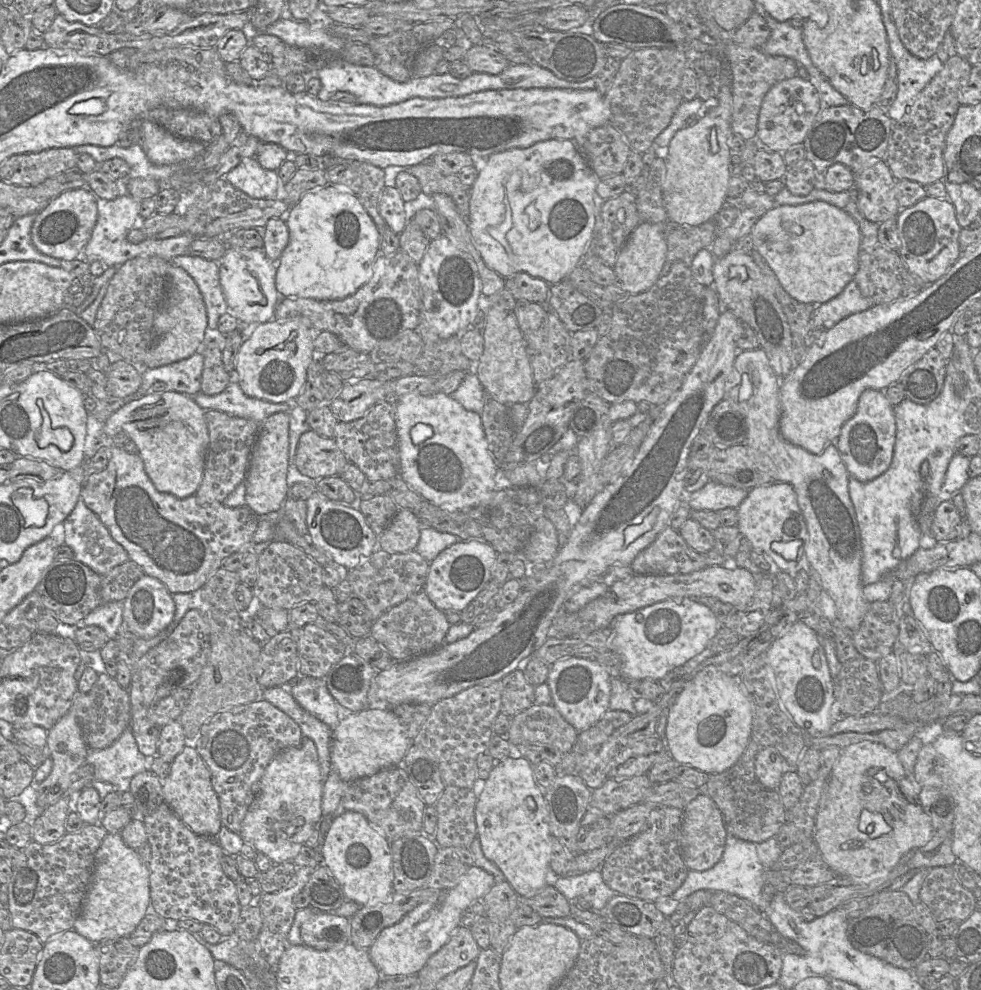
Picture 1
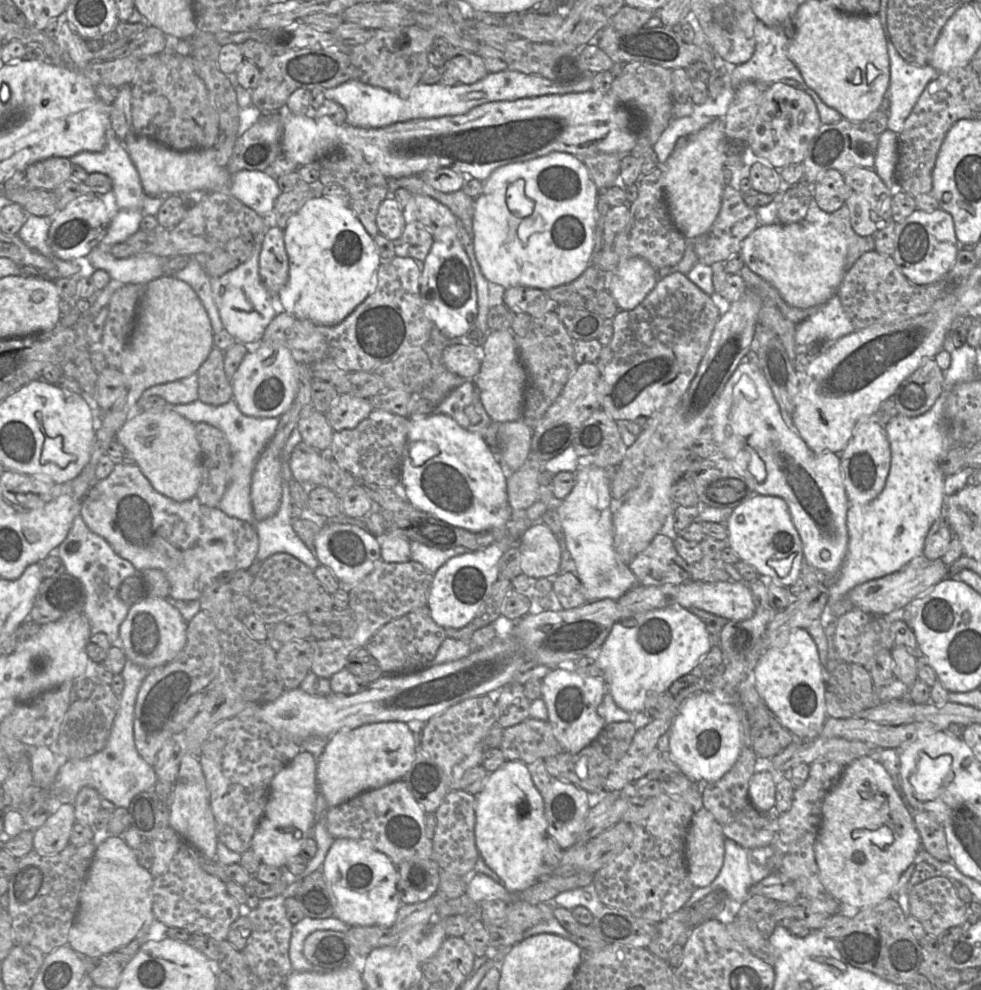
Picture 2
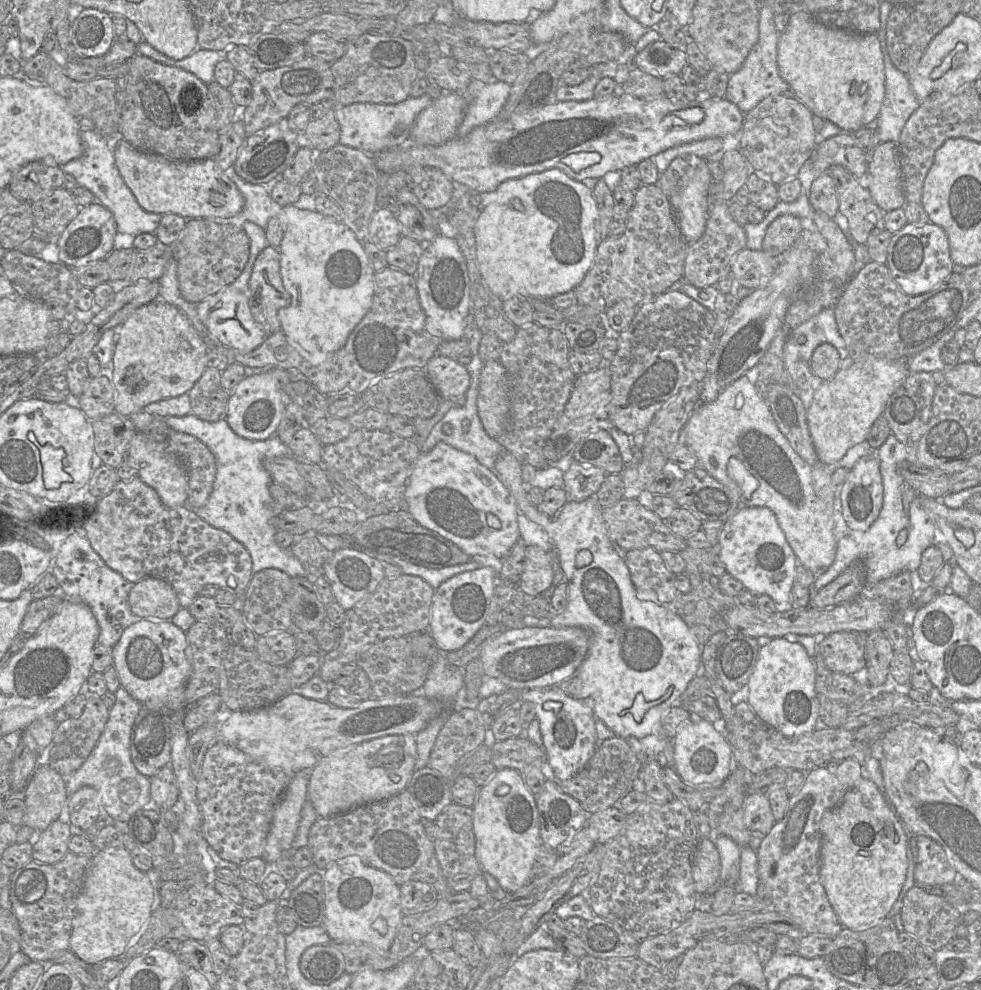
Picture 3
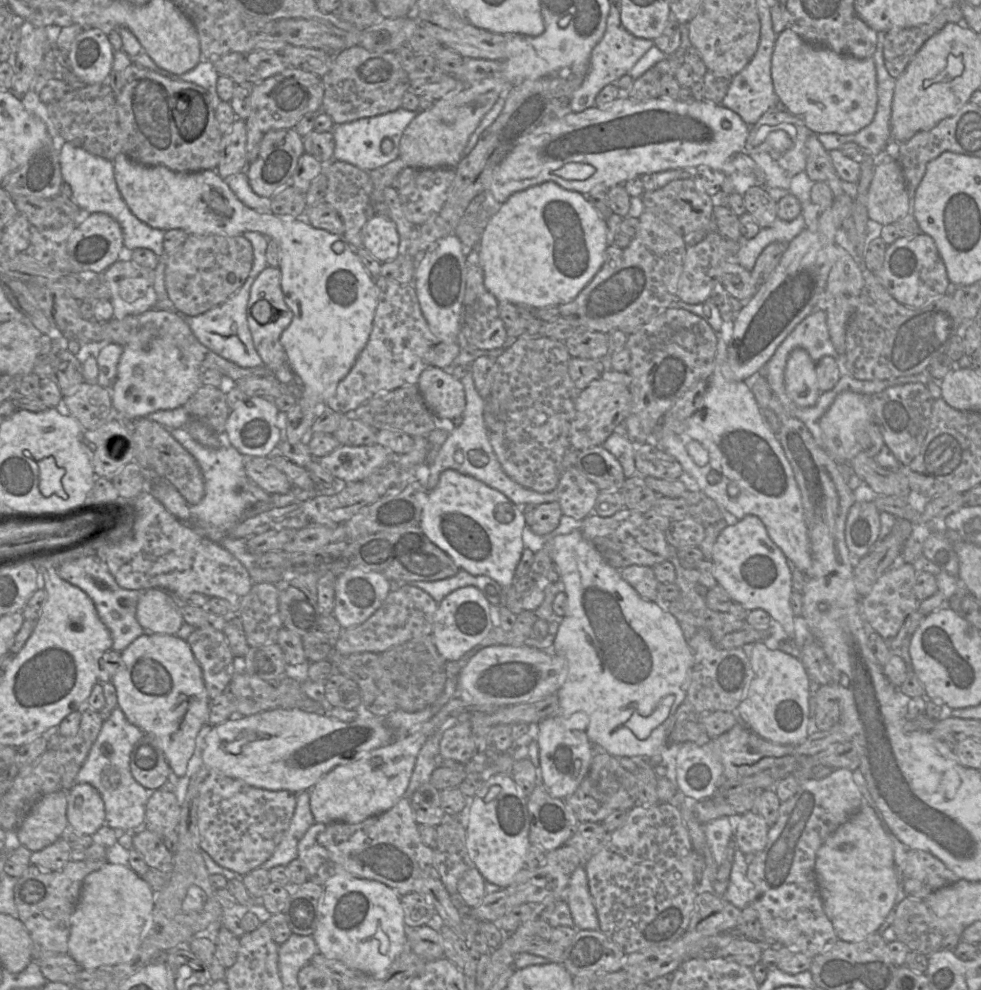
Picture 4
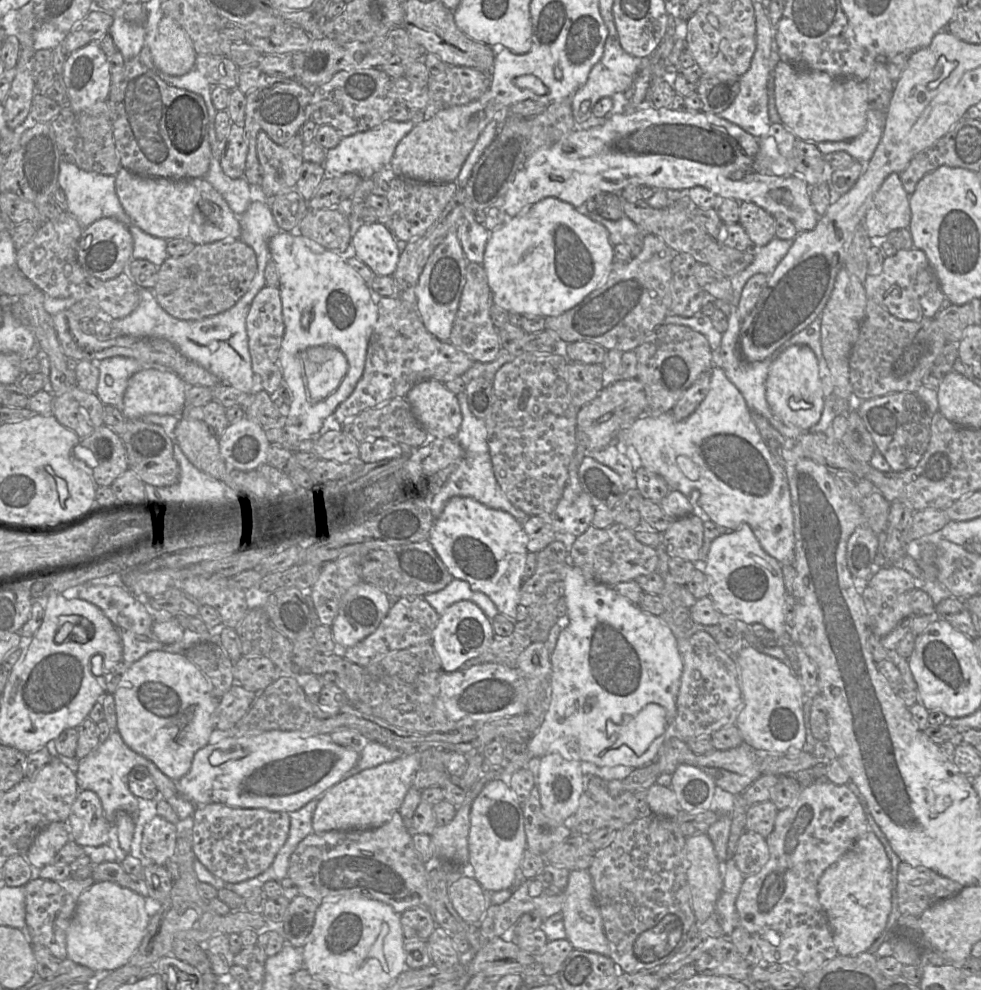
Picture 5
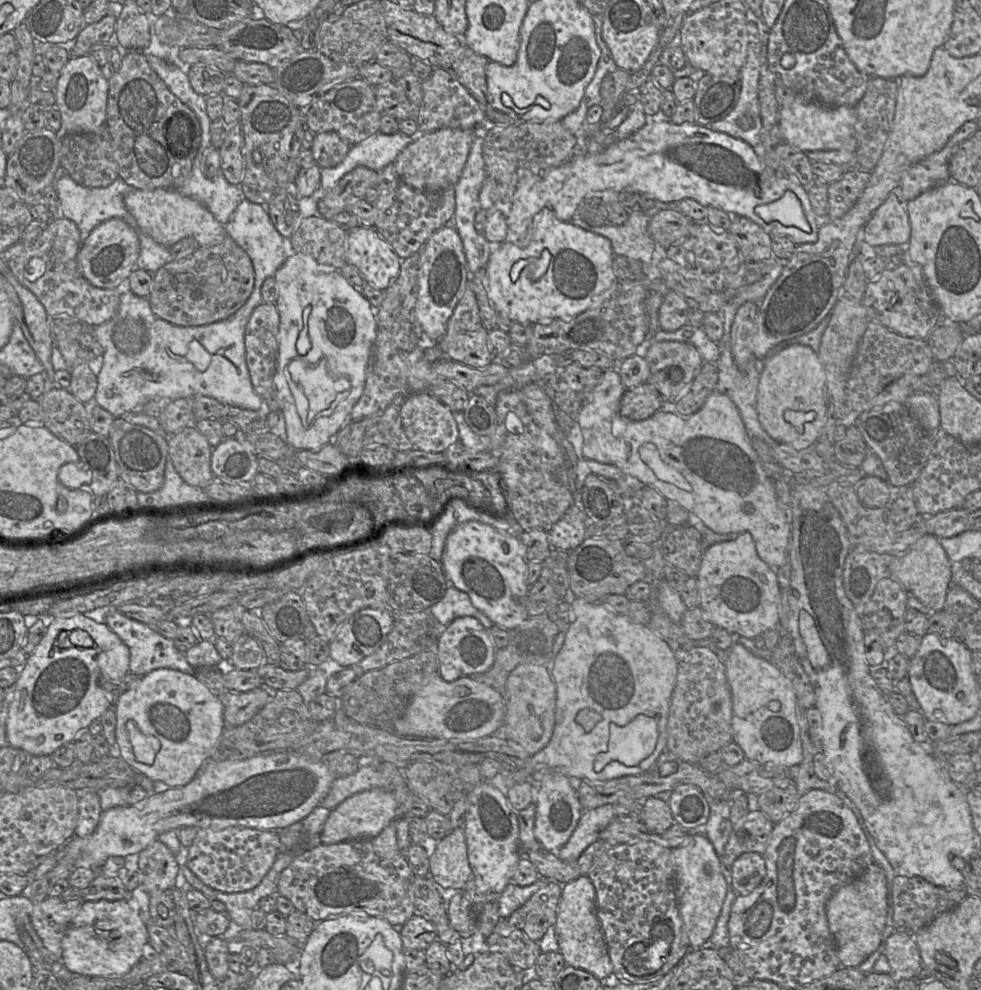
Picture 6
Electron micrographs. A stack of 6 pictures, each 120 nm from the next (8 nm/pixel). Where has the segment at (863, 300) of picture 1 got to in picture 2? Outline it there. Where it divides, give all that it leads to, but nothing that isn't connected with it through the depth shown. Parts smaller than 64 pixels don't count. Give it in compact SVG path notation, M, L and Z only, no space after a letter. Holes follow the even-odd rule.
M834 295L797 328L796 353L807 354L806 345L815 339L825 340L820 347L820 353L824 353L837 340L853 331L853 325L845 313L838 295Z

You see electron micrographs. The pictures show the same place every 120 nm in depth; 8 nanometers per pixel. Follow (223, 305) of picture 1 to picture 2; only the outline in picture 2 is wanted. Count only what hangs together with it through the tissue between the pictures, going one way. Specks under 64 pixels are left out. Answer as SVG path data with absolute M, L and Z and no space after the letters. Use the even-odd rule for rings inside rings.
M191 257L188 264L175 276L194 289L208 313L214 334L220 332L223 329L223 323L212 294L212 279L197 262L196 257Z

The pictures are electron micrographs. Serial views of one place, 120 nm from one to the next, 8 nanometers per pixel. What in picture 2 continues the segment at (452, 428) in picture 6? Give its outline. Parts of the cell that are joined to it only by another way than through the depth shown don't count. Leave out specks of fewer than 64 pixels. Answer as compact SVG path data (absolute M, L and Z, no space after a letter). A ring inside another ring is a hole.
M456 344L443 352L445 367L452 373L475 380L483 361L483 348L473 344Z

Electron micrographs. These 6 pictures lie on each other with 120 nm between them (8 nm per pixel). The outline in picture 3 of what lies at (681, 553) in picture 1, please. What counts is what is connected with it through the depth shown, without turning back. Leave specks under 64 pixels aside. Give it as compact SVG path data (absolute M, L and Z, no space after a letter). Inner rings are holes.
M652 547L629 550L625 552L625 563L638 591L657 597L663 605L677 597L675 575L666 567L661 552Z

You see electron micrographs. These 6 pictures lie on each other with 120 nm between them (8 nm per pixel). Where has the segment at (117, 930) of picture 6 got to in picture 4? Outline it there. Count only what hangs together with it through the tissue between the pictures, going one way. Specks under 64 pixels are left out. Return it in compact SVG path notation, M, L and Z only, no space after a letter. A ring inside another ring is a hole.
M106 862L84 880L71 916L68 954L85 970L131 961L152 926L152 889L129 865Z

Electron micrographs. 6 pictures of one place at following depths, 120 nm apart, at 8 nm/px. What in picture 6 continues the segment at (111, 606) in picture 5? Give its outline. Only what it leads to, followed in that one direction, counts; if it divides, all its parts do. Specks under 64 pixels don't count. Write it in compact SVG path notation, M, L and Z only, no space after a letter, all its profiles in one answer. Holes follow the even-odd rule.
M112 610L108 613L105 624L128 647L130 654L130 673L141 677L153 670L167 668L178 670L195 677L192 666L188 663L185 655L176 649L173 640L163 637L152 626L128 618L117 610Z

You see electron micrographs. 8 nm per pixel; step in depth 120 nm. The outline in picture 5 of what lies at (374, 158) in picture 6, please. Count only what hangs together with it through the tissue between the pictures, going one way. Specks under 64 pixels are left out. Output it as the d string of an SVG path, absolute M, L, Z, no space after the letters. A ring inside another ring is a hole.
M389 119L370 130L343 137L336 147L327 151L323 163L325 178L340 177L347 173L357 173L363 178L371 178L382 168L390 167L398 143L414 125L410 120L399 122Z

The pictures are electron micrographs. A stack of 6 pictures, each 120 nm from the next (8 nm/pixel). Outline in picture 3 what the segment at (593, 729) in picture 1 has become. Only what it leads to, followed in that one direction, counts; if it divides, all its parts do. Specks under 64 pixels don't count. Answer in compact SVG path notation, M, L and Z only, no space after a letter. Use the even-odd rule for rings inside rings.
M614 735L598 743L593 756L581 770L567 780L555 778L554 783L563 793L577 800L588 814L593 814L614 806L630 792L639 777L640 768L641 763L627 740Z

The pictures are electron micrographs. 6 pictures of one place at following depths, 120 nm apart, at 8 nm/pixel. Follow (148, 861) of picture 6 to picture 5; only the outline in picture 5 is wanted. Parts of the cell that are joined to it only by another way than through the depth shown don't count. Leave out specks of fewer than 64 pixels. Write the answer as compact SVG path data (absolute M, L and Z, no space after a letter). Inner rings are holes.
M157 814L143 830L141 854L151 863L165 865L175 855L176 844L176 825Z

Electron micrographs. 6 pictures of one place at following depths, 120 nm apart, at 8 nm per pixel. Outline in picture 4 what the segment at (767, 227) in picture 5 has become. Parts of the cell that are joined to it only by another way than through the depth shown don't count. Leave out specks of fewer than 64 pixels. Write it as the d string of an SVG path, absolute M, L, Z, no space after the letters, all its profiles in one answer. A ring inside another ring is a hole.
M762 184L751 186L743 196L746 211L760 228L770 227L777 218L777 202Z

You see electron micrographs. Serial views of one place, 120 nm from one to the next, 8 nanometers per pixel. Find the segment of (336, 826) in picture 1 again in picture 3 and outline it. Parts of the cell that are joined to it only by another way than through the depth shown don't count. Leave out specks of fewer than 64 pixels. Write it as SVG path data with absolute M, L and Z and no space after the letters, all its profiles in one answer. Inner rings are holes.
M347 856L333 862L324 872L325 919L323 926L335 943L361 942L380 951L390 949L401 924L400 887L383 870L366 864L358 856Z

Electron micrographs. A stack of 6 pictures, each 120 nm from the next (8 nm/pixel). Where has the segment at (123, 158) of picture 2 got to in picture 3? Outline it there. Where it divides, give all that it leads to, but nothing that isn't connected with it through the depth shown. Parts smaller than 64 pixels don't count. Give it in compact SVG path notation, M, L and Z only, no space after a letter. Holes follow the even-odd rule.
M95 131L81 132L80 138L84 152L80 157L61 166L65 174L73 175L79 186L90 190L97 201L112 212L118 232L134 236L146 232L155 233L162 215L144 210L123 180L114 156L114 150L119 142L118 138L106 138Z

